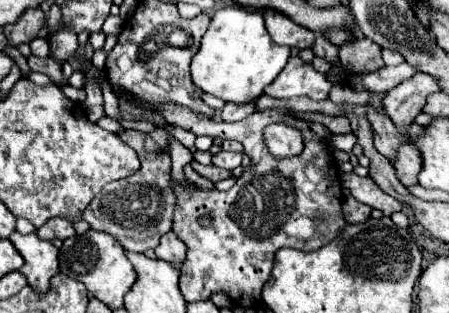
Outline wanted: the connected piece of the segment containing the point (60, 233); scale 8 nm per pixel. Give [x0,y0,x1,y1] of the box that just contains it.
[35,217,75,241]

